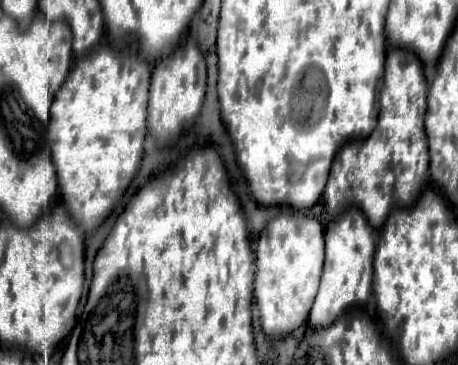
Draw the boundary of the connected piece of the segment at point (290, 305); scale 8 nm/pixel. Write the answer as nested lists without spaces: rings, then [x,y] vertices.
[[[279,215],[267,223],[257,241],[255,253],[255,303],[259,309],[261,329],[267,337],[287,337],[307,321],[319,289],[325,257],[323,225],[311,217]]]

